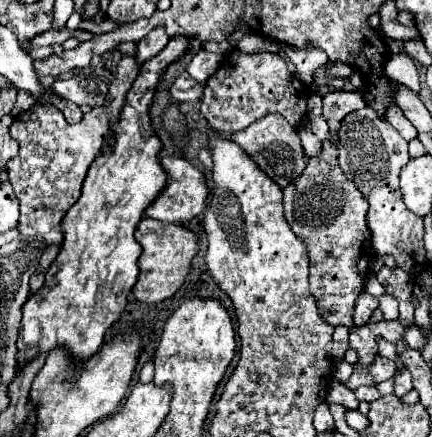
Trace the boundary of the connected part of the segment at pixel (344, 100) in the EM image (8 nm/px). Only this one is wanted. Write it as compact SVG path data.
M333 90L327 92L323 96L323 116L329 124L329 138L323 140L323 148L317 156L307 160L305 170L301 172L301 176L297 176L297 180L293 180L289 186L283 188L283 214L285 220L289 222L291 230L295 232L295 236L307 246L309 250L309 282L311 282L311 292L315 296L317 308L321 310L321 316L325 322L329 322L331 326L345 326L345 328L353 328L353 308L357 302L357 296L363 292L365 288L365 278L369 274L369 268L375 260L375 250L371 246L371 232L367 226L367 208L369 202L365 200L365 196L357 190L357 186L341 172L339 160L337 160L337 130L343 122L343 118L349 112L355 112L359 108L365 108L365 100L359 92L345 92L345 90Z

